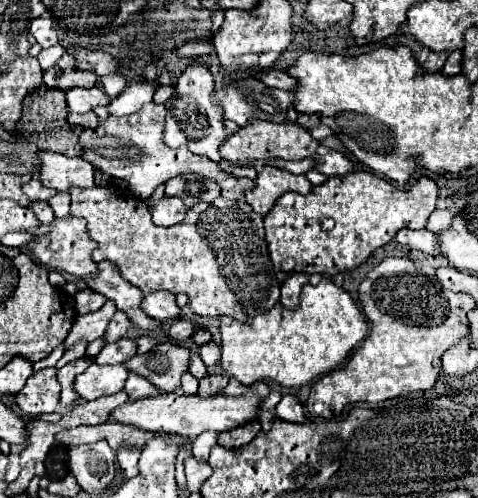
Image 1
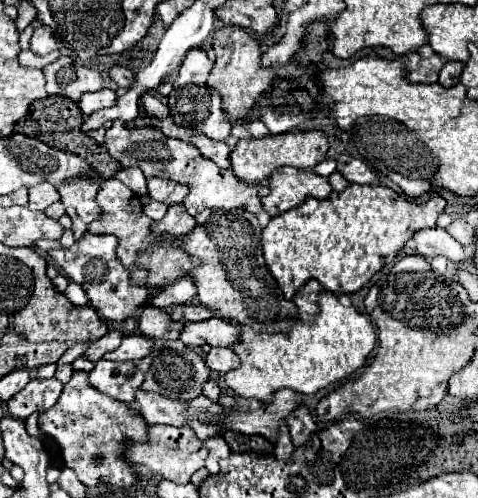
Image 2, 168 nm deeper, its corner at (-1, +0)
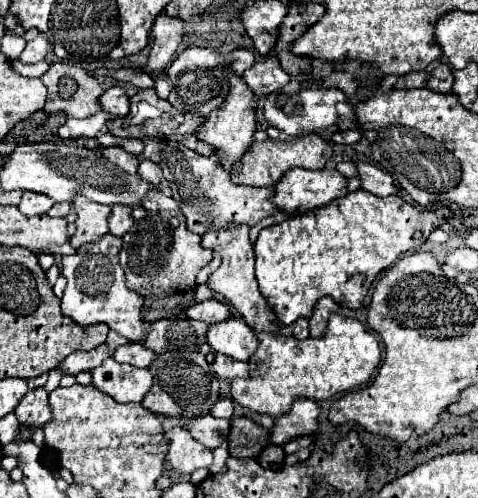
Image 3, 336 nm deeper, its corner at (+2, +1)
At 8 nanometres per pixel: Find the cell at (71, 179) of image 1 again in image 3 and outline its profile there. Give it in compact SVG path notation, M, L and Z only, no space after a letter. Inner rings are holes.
M75 197L75 211L77 211L77 231L71 237L71 247L79 249L83 243L99 241L103 235L109 233L107 219L111 215L111 207L87 201L87 197Z

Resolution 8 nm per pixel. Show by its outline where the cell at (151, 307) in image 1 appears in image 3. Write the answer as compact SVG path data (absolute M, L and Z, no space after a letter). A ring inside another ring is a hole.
M209 299L209 301L201 301L193 307L187 309L187 317L189 319L201 319L207 323L221 323L233 317L229 305L217 301L217 299Z

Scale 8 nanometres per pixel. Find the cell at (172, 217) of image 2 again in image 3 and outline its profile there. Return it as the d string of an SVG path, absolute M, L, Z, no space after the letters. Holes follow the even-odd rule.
M151 211L145 219L135 221L135 225L123 235L123 249L119 253L121 267L125 271L127 287L137 291L145 299L145 323L155 323L173 313L173 309L187 309L195 297L197 273L205 267L213 251L201 245L201 237L191 233L185 225L183 215L173 215L171 211Z

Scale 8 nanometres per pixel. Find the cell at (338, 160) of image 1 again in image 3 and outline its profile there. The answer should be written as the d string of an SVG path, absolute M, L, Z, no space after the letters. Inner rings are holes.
M357 163L357 167L359 167L361 185L363 185L365 191L369 191L373 195L379 195L379 197L389 197L389 195L399 195L401 193L401 189L395 187L391 175L381 171L379 167L369 165L369 163Z

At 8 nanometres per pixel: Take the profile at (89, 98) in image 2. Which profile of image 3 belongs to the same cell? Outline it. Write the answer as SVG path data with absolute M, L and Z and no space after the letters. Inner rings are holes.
M119 85L107 89L101 95L101 105L107 113L113 113L117 117L127 117L129 115L129 97L125 95L125 89L119 87Z

